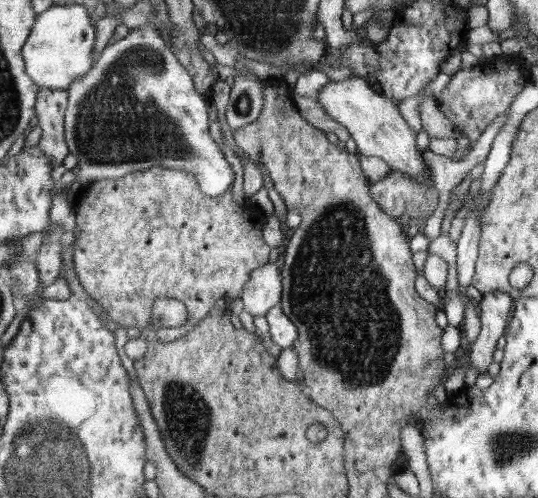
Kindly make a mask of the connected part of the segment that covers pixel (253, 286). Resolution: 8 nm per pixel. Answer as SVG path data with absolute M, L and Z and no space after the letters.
M274 263L262 265L260 269L252 271L250 279L244 285L244 291L240 295L244 311L250 313L252 317L266 315L278 301L280 297L280 273L276 271Z

